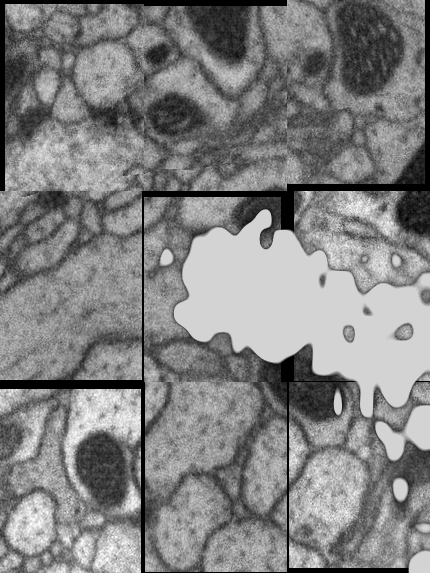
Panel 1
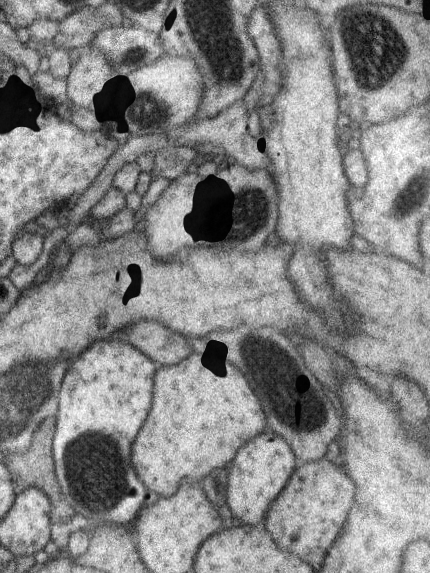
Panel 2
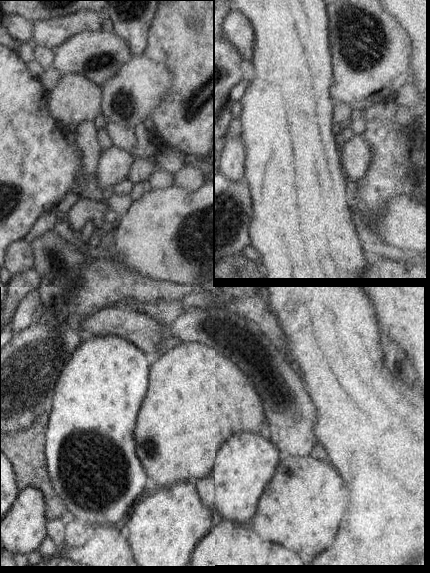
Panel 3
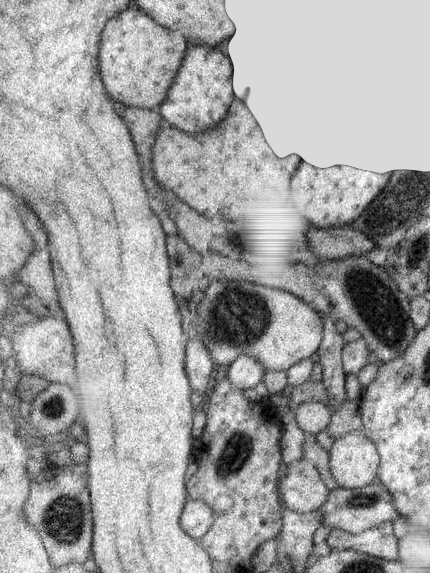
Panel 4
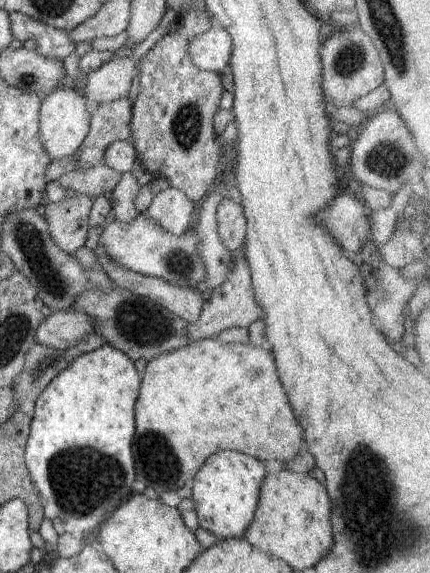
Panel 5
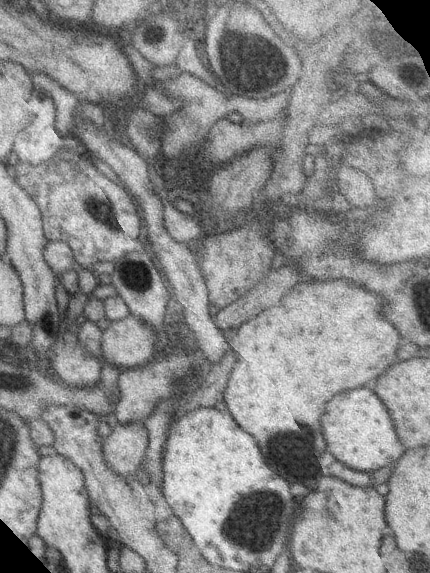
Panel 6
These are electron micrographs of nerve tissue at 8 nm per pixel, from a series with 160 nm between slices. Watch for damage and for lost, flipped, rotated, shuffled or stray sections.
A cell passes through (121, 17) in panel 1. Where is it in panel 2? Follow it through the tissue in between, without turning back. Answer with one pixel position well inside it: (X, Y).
(77, 30)

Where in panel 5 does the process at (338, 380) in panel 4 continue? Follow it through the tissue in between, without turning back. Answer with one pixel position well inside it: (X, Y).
(186, 304)

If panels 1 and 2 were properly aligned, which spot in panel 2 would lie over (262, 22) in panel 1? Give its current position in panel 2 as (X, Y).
(268, 16)

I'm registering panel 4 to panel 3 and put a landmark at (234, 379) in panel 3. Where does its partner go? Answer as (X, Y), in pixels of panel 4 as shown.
(193, 191)

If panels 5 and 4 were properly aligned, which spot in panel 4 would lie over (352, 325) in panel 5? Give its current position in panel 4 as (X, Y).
(79, 248)

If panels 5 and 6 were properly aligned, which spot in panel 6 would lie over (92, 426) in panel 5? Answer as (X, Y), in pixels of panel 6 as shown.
(225, 479)

